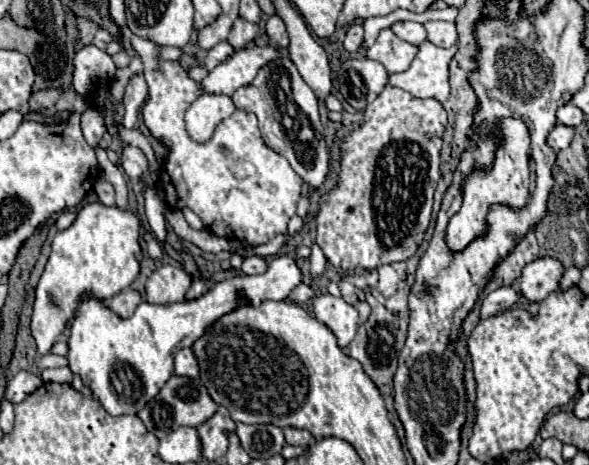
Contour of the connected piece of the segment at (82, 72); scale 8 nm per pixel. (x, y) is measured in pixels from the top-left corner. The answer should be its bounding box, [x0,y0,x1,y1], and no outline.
[74,45,116,95]

